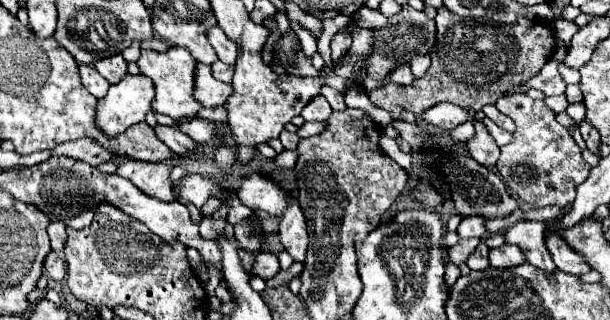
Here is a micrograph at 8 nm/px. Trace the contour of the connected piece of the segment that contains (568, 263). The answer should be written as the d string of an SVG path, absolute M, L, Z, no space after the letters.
M551 233L547 237L547 249L551 251L557 269L571 275L583 275L591 271L589 265L585 265L585 259L575 249L569 249L569 245L565 245L565 239L561 235Z

